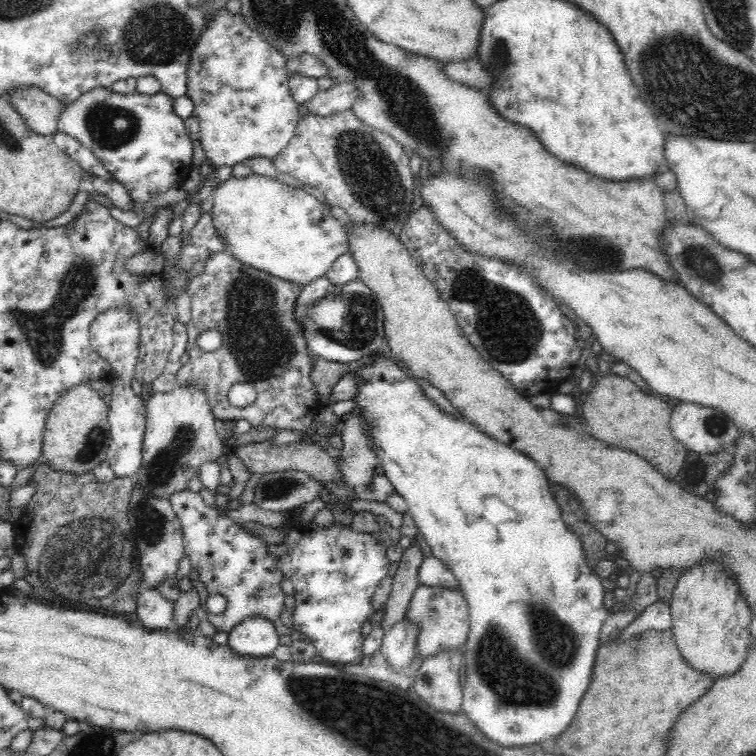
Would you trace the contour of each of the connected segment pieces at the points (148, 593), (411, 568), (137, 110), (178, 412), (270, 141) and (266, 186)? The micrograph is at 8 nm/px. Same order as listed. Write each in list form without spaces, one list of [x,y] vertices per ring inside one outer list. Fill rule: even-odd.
[[[142,587],[137,594],[136,618],[148,631],[177,631],[173,622],[174,603],[156,588]]]
[[[420,538],[412,542],[404,543],[403,557],[395,576],[393,577],[392,590],[385,603],[381,627],[388,631],[391,626],[400,622],[408,610],[408,605],[416,587],[420,585],[418,574],[423,559],[420,551]]]
[[[96,88],[65,105],[57,130],[73,136],[82,146],[88,148],[112,174],[113,179],[127,188],[131,200],[142,208],[144,204],[148,204],[150,198],[156,198],[170,188],[181,187],[193,168],[193,140],[186,135],[184,121],[174,112],[173,100],[162,92],[144,95],[136,91],[132,95],[120,95],[111,89]]]
[[[176,384],[169,392],[156,392],[145,405],[145,431],[141,446],[141,465],[137,470],[137,485],[150,497],[169,499],[178,490],[186,490],[204,462],[221,461],[222,436],[215,426],[216,419],[210,410],[204,389],[201,386],[180,386]]]
[[[222,7],[210,18],[190,54],[185,96],[194,104],[191,116],[199,122],[199,141],[214,169],[257,157],[272,160],[294,136],[299,104],[288,89],[286,62],[288,58],[254,33],[241,14],[233,16]]]
[[[254,172],[248,176],[240,178],[231,176],[228,180],[222,181],[220,184],[218,184],[218,186],[212,191],[210,198],[214,203],[211,209],[212,224],[216,229],[216,232],[220,235],[225,248],[232,253],[232,256],[237,261],[240,261],[242,264],[271,274],[276,278],[281,278],[282,280],[299,284],[303,287],[305,284],[312,282],[312,280],[322,278],[322,276],[328,272],[328,269],[332,266],[332,264],[336,262],[338,257],[342,256],[342,254],[346,252],[349,252],[349,242],[346,228],[340,225],[338,220],[334,218],[329,211],[329,207],[326,204],[318,201],[313,195],[306,193],[303,189],[280,183],[276,178],[271,179],[270,177],[257,175]]]

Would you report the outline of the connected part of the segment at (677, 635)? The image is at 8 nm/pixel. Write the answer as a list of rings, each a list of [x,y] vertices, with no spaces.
[[[701,561],[688,571],[682,571],[680,578],[672,592],[671,632],[676,646],[686,661],[696,672],[707,672],[713,678],[736,674],[746,660],[748,646],[751,644],[751,626],[753,612],[747,605],[739,586],[724,565],[716,561]]]

